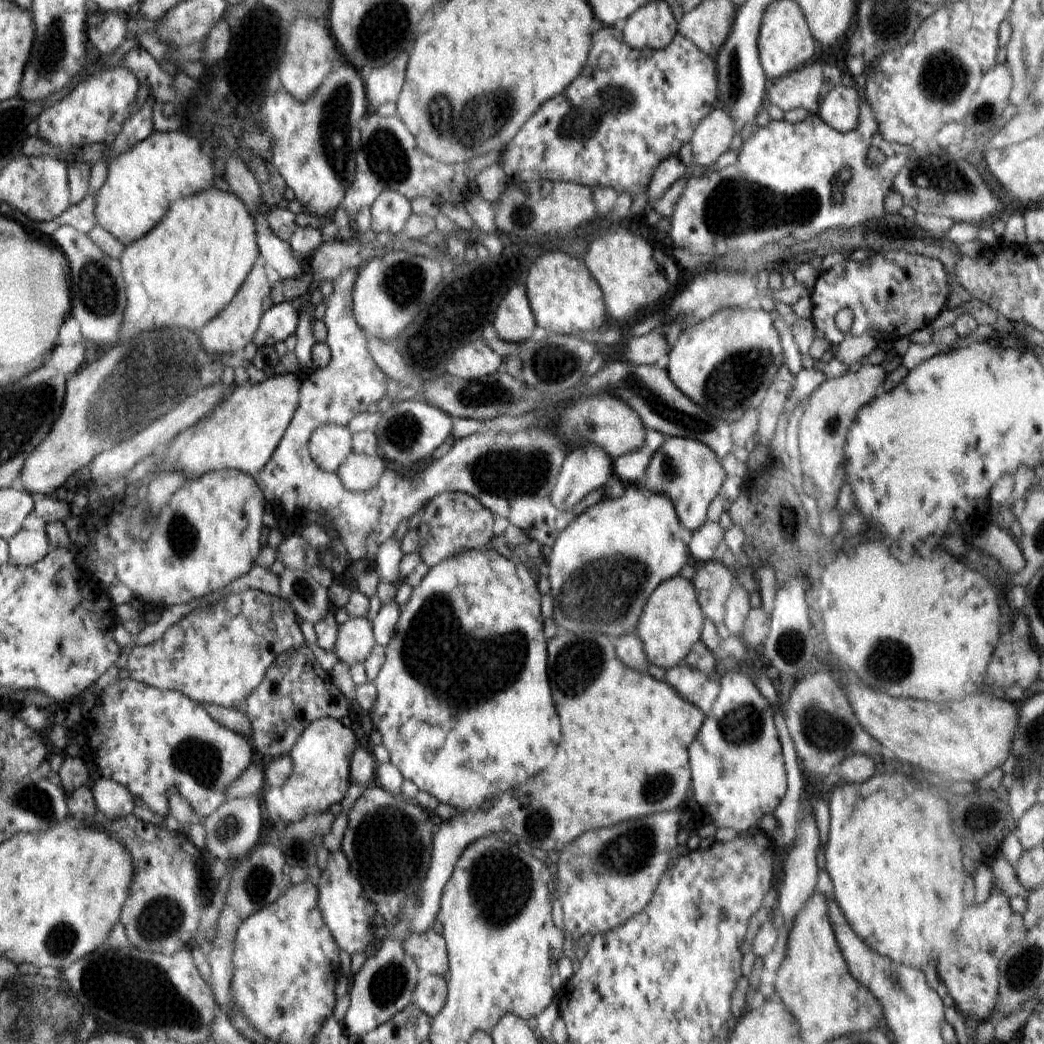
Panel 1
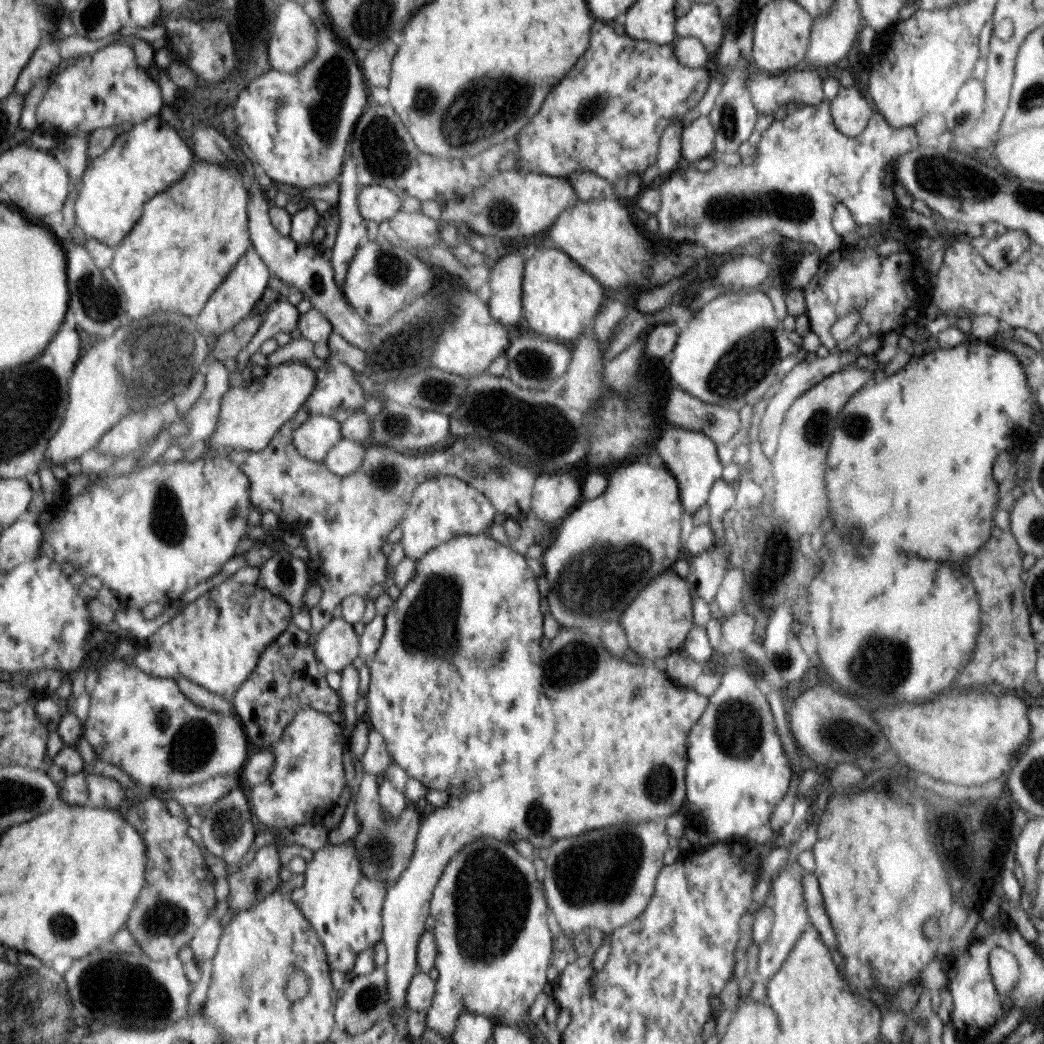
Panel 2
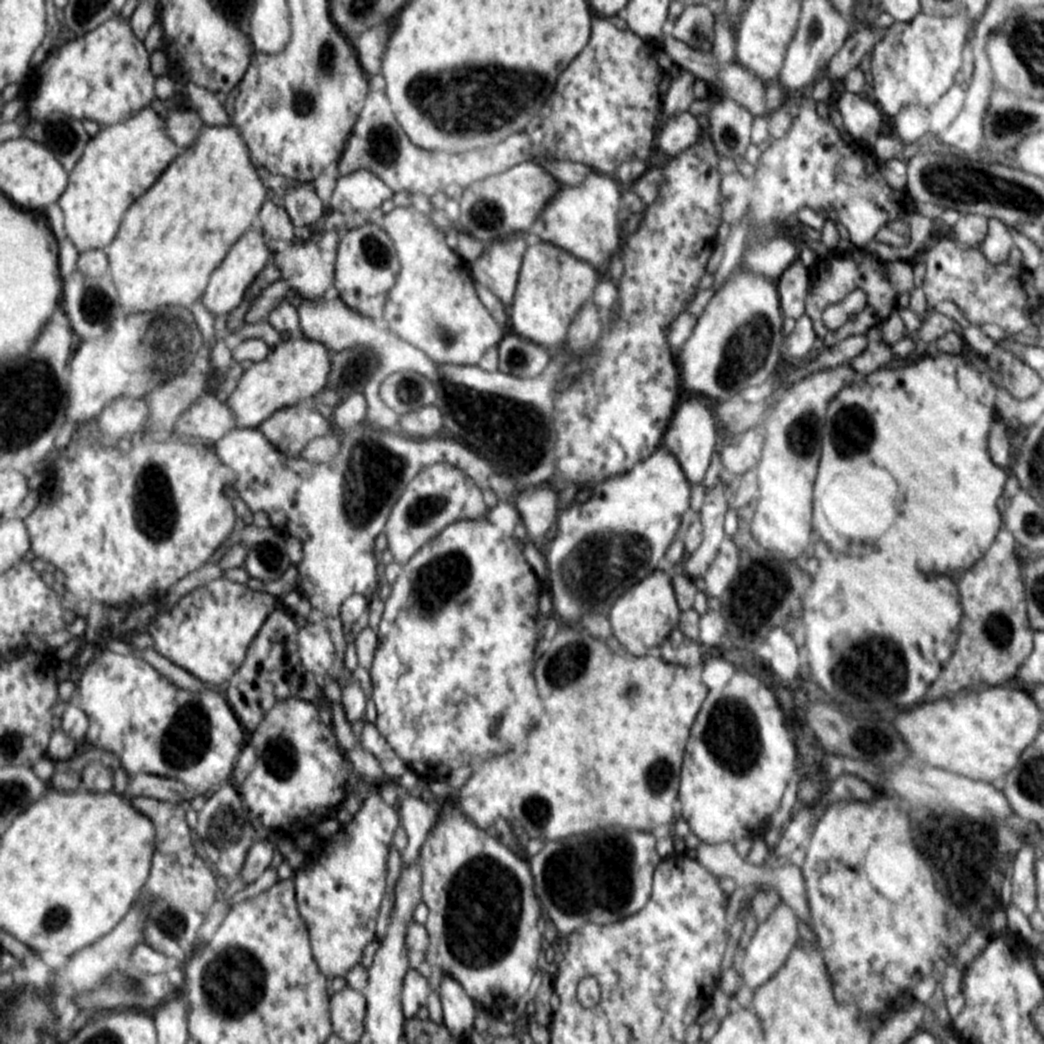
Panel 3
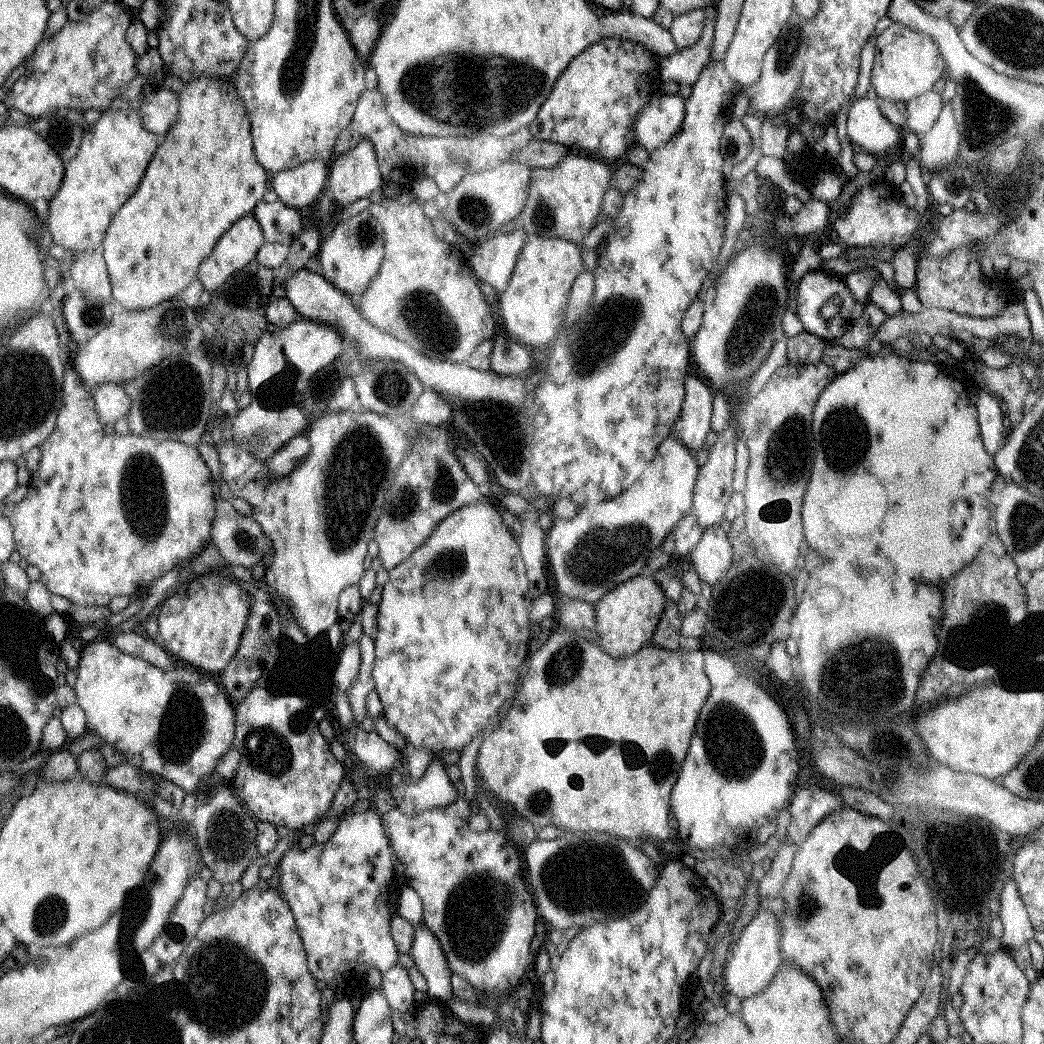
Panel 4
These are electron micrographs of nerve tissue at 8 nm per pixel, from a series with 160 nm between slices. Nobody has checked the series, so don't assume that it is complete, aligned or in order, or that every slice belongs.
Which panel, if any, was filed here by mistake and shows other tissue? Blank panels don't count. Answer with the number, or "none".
none

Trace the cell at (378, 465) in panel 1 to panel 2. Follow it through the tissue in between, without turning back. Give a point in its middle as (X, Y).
(344, 461)

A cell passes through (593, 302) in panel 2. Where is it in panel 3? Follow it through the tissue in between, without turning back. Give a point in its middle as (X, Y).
(555, 285)

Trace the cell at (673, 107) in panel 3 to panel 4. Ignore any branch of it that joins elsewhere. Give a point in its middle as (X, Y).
(685, 67)

